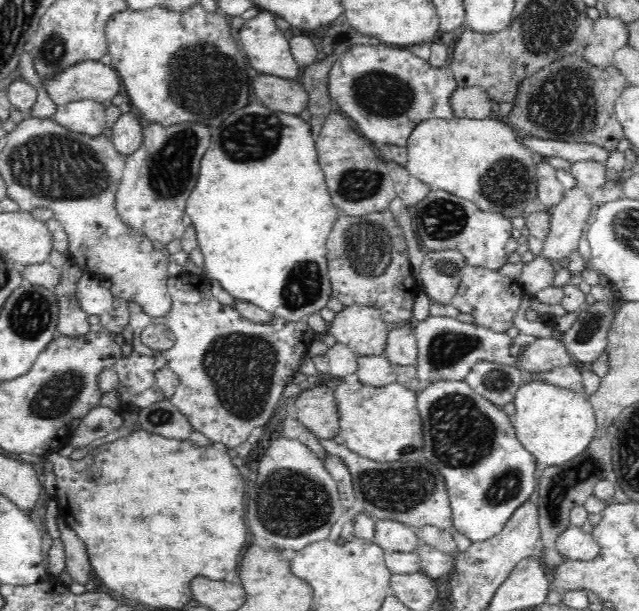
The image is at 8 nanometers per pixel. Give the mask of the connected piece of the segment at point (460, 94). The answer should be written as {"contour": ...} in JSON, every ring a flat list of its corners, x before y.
{"contour":[[480,86,455,87,448,96,455,117,480,119,491,117,493,102]]}

